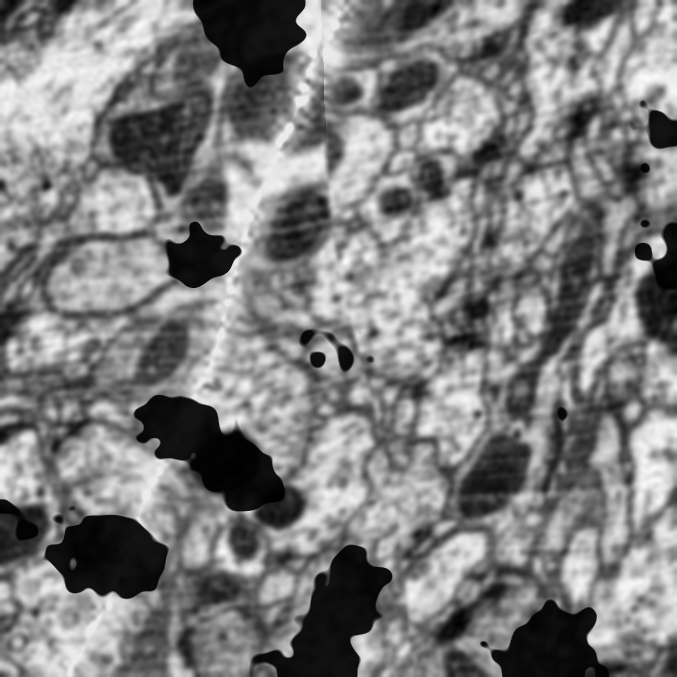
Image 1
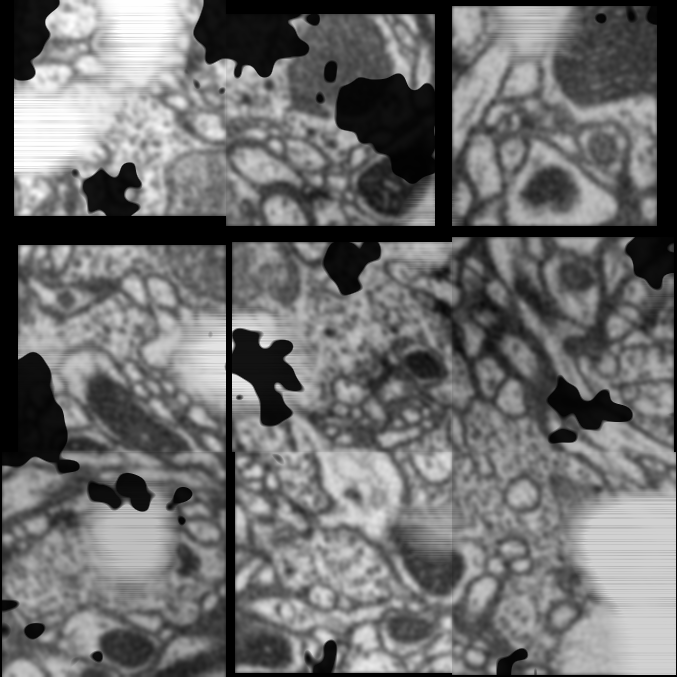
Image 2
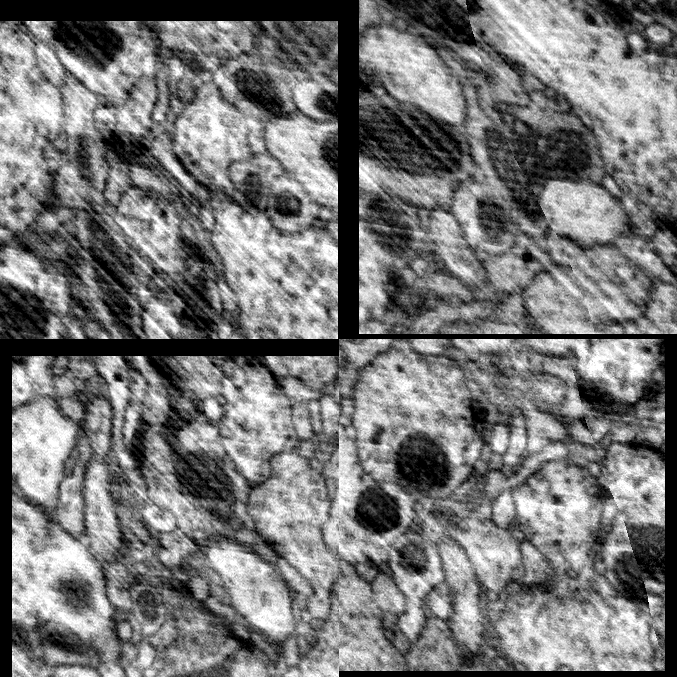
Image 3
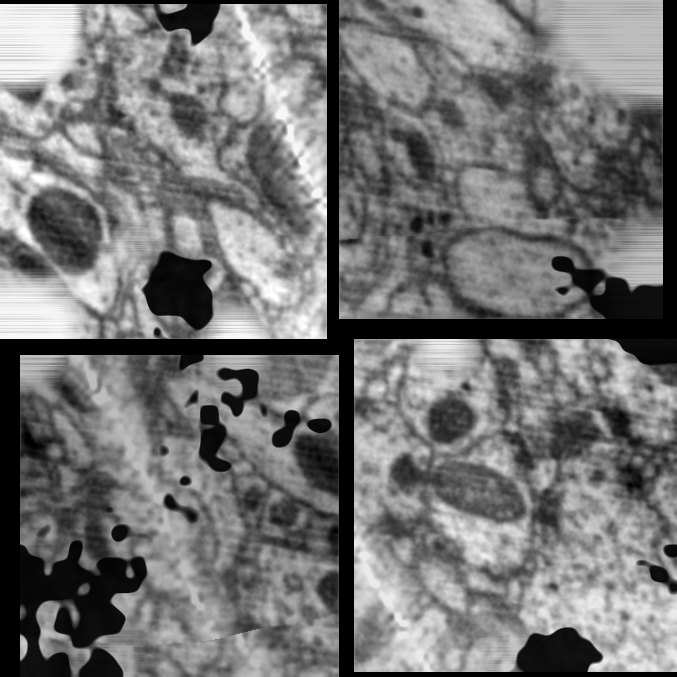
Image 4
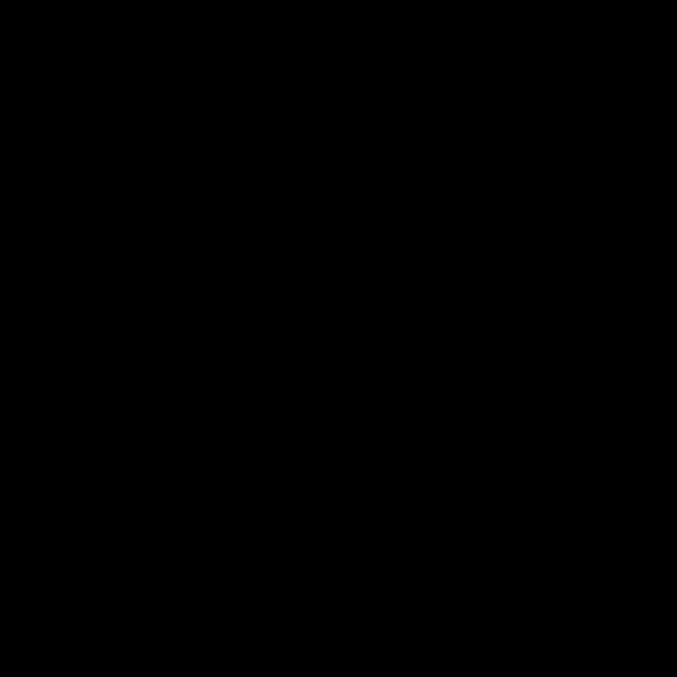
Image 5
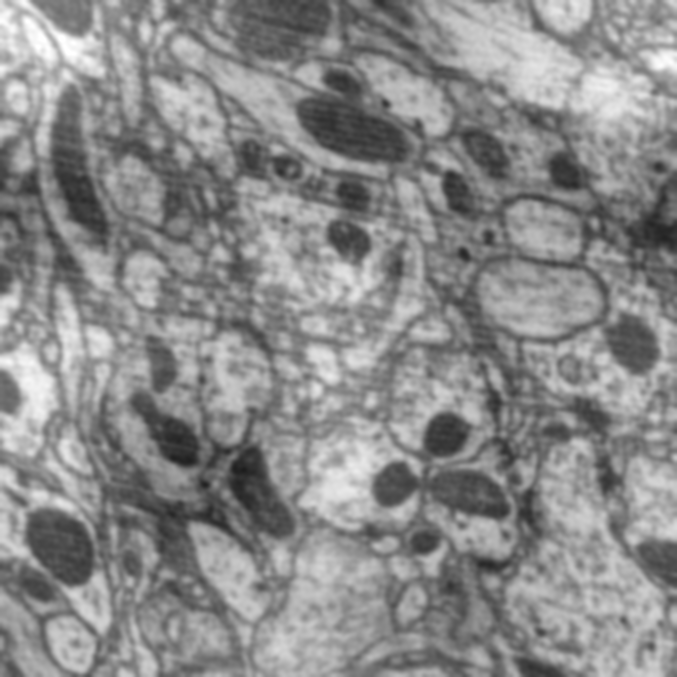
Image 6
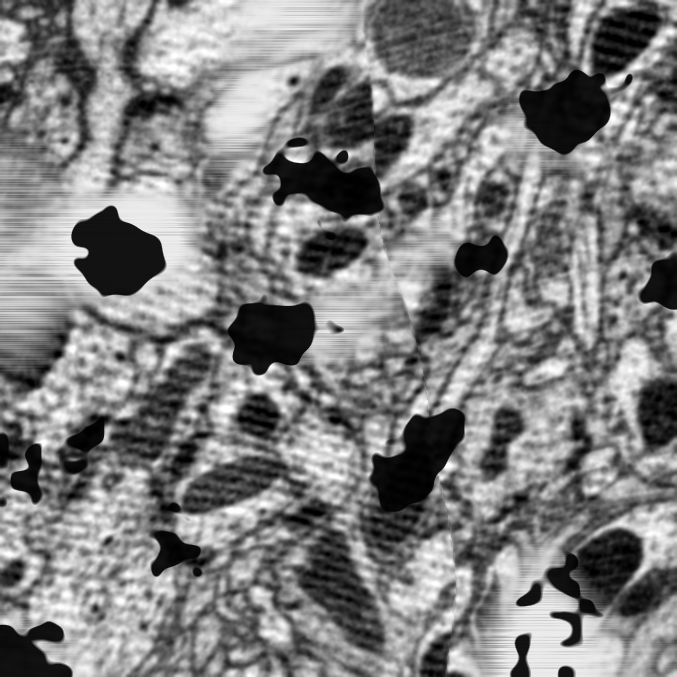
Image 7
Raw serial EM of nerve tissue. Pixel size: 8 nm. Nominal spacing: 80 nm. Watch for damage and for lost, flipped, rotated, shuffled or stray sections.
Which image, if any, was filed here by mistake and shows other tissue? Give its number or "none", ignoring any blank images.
2

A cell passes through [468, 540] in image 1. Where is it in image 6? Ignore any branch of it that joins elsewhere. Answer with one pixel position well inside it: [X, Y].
[223, 564]

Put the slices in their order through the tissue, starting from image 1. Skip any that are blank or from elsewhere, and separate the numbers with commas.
1, 3, 6, 4, 7

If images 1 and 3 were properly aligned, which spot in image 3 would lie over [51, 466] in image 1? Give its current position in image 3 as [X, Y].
[606, 511]

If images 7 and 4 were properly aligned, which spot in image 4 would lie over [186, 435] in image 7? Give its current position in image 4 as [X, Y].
[521, 431]

